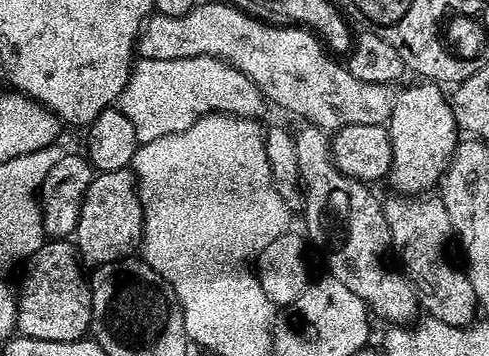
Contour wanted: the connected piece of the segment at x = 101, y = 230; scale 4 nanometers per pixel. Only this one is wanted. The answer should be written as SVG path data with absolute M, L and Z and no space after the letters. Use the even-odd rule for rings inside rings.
M130 168L96 172L92 176L81 203L81 215L77 219L73 240L80 258L91 267L130 258L134 254L131 252L142 246L143 208L135 175Z

